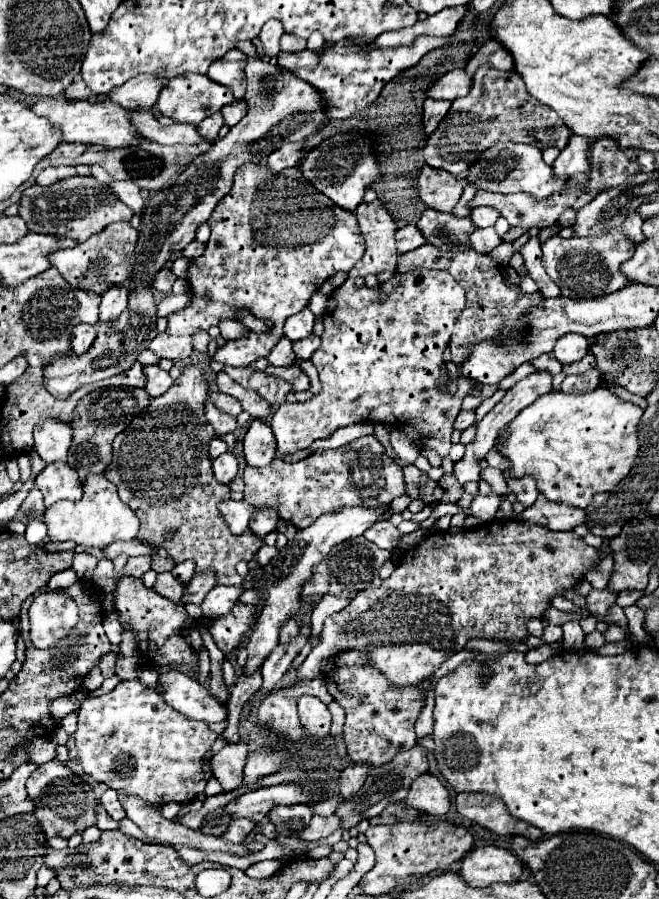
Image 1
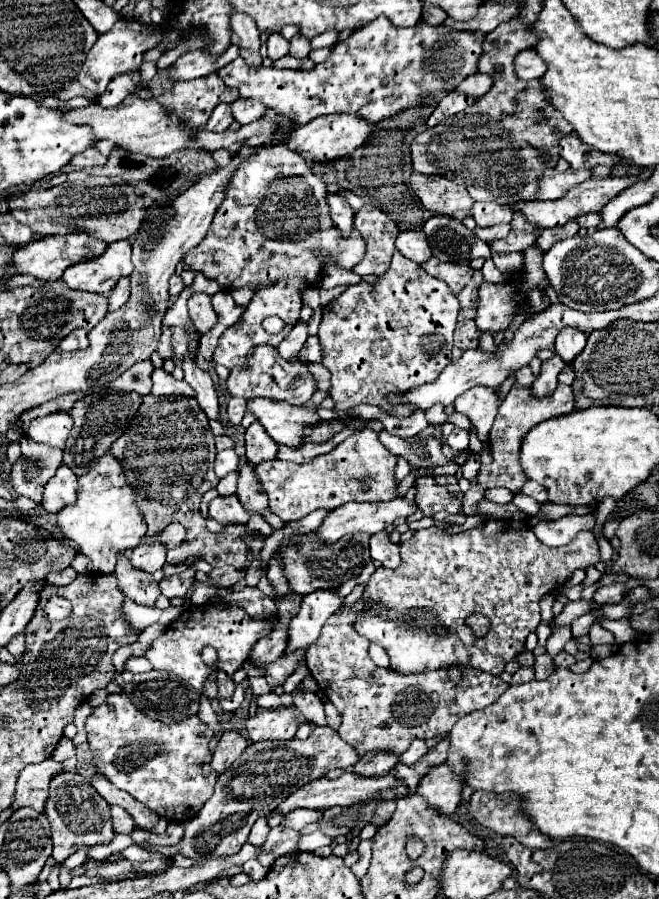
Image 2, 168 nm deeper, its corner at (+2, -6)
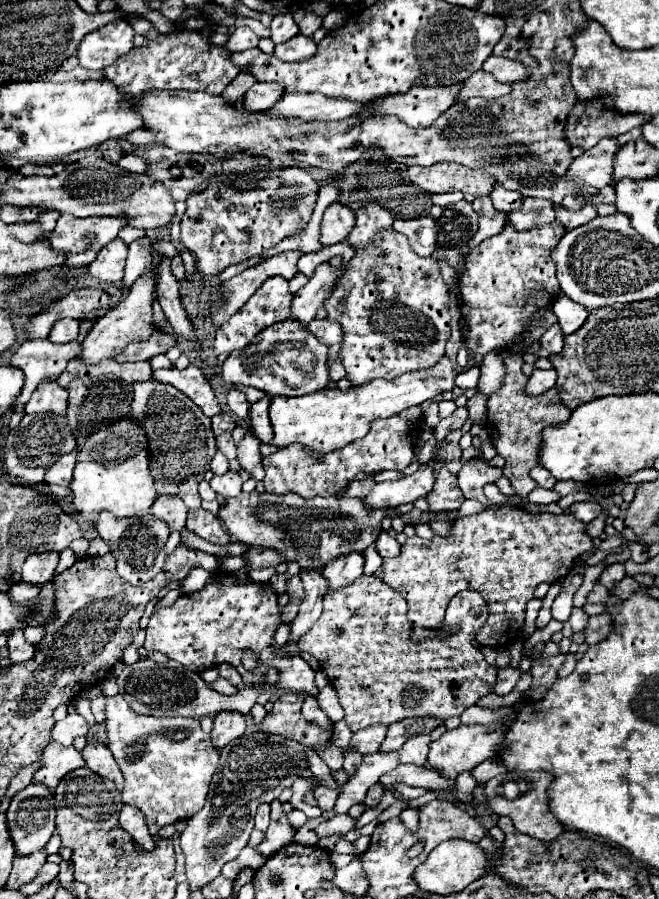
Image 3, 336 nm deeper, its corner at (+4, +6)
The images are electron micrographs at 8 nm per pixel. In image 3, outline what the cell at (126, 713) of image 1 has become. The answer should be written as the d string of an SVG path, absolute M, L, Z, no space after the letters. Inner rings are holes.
M118 693L106 697L106 733L108 749L112 751L122 775L122 801L136 805L148 823L154 841L160 841L158 831L164 825L188 819L204 807L212 775L218 765L218 749L212 747L210 735L200 729L194 717L152 717L130 709Z

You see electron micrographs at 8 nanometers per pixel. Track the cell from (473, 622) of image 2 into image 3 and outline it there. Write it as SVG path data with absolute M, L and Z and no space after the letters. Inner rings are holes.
M362 575L354 583L340 591L328 591L324 595L324 611L316 625L298 641L300 651L314 655L336 689L340 705L344 709L344 721L350 731L364 729L368 725L392 725L410 717L436 717L450 719L460 715L468 705L474 705L480 697L494 691L498 669L488 665L482 651L474 645L478 629L488 619L488 605L476 591L460 591L452 597L442 629L450 631L448 641L410 641L410 625L406 619L406 599L390 585L374 575Z

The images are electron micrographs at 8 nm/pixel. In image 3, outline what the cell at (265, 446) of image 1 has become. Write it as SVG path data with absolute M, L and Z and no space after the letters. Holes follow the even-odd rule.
M268 397L256 401L250 407L250 431L262 441L262 443L270 443L272 441L272 425L268 419Z

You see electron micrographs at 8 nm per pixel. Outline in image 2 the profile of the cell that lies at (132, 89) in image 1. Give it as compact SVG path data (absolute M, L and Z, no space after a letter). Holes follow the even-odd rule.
M230 45L222 55L210 55L208 51L192 51L184 53L172 67L170 75L178 81L188 81L188 79L198 79L206 77L210 73L216 73L218 69L226 67L232 63L236 57L240 57L240 51L236 45Z

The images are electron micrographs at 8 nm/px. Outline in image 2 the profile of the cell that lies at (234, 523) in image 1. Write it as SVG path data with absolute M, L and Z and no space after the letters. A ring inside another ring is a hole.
M228 495L228 497L216 497L210 501L210 517L220 521L220 523L232 523L232 521L240 521L246 523L250 519L250 515L246 513L246 509L242 507L242 503L238 501L236 495Z

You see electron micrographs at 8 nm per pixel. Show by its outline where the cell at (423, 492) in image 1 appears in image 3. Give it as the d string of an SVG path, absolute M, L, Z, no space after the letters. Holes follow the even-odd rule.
M440 467L436 471L436 485L432 493L426 495L430 511L448 511L448 509L460 509L464 503L464 495L456 483L456 475L452 475L446 467Z

